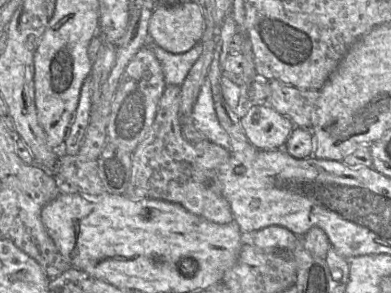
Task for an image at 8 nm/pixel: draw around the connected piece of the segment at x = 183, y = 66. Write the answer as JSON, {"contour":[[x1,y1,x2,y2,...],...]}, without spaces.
{"contour":[[201,41,184,53,169,52,154,42,149,42,148,45,162,66,166,85,179,87,203,50]]}

